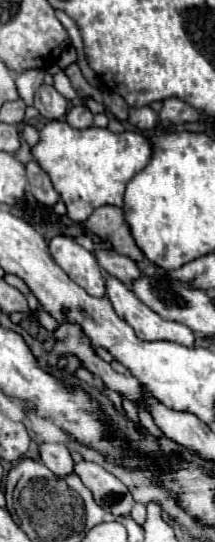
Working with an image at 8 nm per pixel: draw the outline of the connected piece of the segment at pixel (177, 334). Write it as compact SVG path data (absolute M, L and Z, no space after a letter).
M108 276L106 292L116 314L134 328L140 340L150 340L150 342L168 340L168 342L178 342L188 348L194 346L196 338L188 326L180 322L172 322L172 320L162 320L154 310L142 304L128 286L118 282L118 278Z

